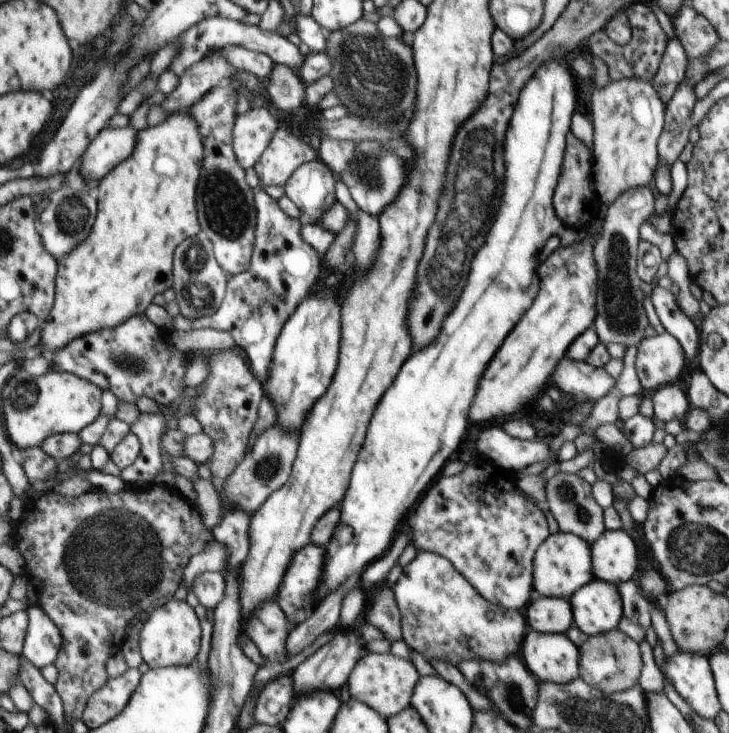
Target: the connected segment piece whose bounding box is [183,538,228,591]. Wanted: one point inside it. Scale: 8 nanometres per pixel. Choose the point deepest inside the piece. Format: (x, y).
(213, 558)

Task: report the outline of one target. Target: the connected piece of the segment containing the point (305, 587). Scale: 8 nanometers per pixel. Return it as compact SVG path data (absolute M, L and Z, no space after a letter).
M306 546L298 556L294 556L280 592L278 592L278 604L284 610L286 618L292 624L302 624L306 618L312 616L314 604L306 604L312 598L314 588L318 586L318 580L322 578L324 568L324 550L320 546Z

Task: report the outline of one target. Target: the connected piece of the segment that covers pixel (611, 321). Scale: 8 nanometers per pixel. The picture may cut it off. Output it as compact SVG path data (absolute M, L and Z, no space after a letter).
M636 186L626 190L624 194L620 194L620 198L616 198L608 207L608 214L606 214L602 234L598 236L596 242L593 242L594 260L598 266L598 292L596 298L596 319L594 320L594 327L599 342L610 344L622 344L624 347L638 347L642 342L644 332L648 328L648 316L643 308L643 297L645 293L642 292L640 284L642 280L636 274L636 263L638 260L638 243L640 242L640 226L644 222L649 222L651 214L654 210L655 193L646 186Z

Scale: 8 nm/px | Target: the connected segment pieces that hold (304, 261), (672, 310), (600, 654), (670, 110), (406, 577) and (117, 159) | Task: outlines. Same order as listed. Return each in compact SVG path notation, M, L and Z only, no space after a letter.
M264 190L253 191L257 210L255 247L250 268L229 276L227 291L216 312L194 320L192 329L230 331L236 347L245 352L253 375L263 384L282 327L317 284L320 255L301 237L301 222L290 218Z
M657 286L650 297L662 326L678 340L684 350L684 358L693 362L699 354L698 321L688 318L680 310L676 297L668 288Z
M618 629L590 636L579 647L580 677L586 684L605 694L615 694L638 686L642 658L639 645Z
M680 82L668 104L665 105L665 124L658 138L658 162L672 166L688 144L693 124L691 115L697 98L694 88Z
M418 551L416 558L402 568L402 574L392 586L392 592L402 620L403 641L412 651L422 654L428 662L444 660L458 669L462 660L492 660L502 664L512 654L520 656L521 643L529 630L523 611L504 610L482 598L444 556Z
M104 127L82 158L80 175L84 179L100 180L106 173L124 162L134 150L137 130L125 127Z

